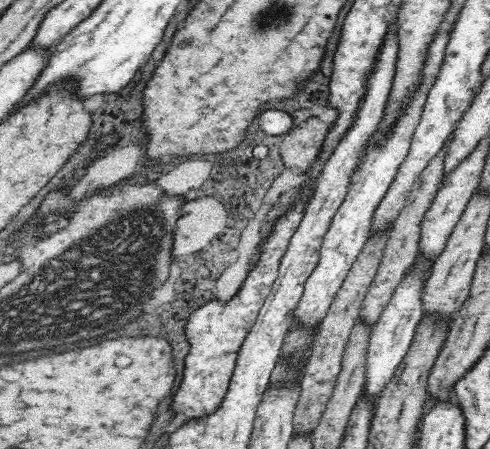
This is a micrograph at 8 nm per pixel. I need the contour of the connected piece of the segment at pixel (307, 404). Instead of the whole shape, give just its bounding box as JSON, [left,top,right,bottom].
[294,222,393,433]

